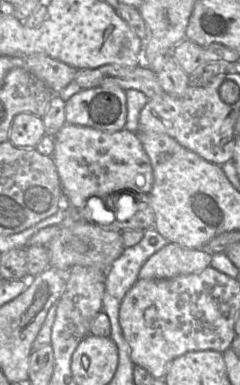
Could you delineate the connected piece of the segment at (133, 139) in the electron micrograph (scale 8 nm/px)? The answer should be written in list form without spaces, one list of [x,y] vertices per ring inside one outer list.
[[[66,123],[61,130],[54,136],[54,150],[52,153],[52,159],[57,169],[57,173],[60,179],[61,187],[63,188],[63,194],[67,197],[68,202],[76,209],[82,209],[87,205],[88,200],[91,197],[98,197],[100,199],[113,198],[113,204],[116,198],[122,193],[144,193],[148,194],[153,186],[153,169],[150,159],[143,148],[143,145],[139,139],[138,133],[122,129],[116,132],[107,132],[98,130],[91,127],[78,126]]]

